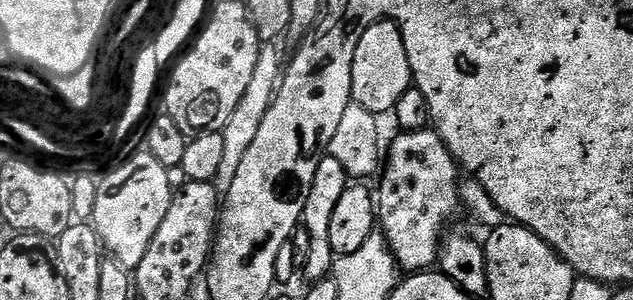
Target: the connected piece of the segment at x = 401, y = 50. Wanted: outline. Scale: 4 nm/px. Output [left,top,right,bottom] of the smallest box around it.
[351,19,413,113]

